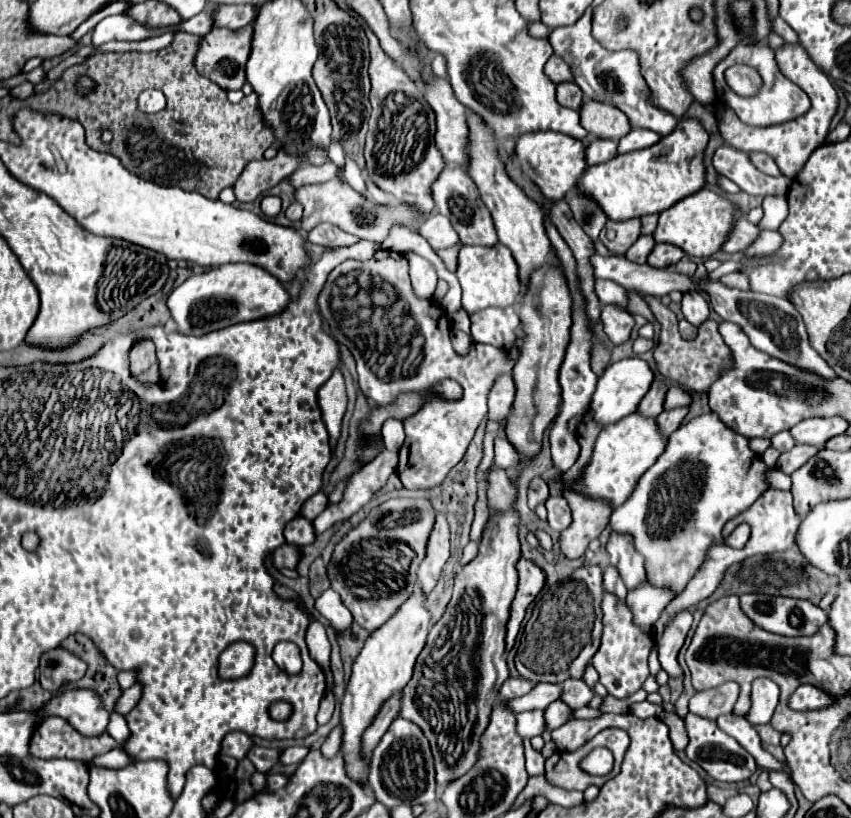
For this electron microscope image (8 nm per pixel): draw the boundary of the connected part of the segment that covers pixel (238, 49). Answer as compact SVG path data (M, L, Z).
M215 27L209 35L203 37L203 43L197 51L195 67L201 71L201 75L221 85L223 89L241 89L247 81L245 63L251 53L251 39L253 39L253 27L243 27L241 31L229 31L225 27Z

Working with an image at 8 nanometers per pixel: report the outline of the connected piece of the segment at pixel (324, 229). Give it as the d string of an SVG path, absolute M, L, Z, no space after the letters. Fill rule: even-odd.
M321 223L309 233L309 241L315 245L325 245L325 247L347 247L347 245L355 245L359 237L345 233L343 229L335 225Z

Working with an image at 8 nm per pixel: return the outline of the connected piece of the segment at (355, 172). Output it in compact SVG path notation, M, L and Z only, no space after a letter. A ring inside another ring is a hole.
M345 155L345 179L349 185L353 185L357 191L361 191L361 195L365 195L365 181L363 181L361 169L349 155Z

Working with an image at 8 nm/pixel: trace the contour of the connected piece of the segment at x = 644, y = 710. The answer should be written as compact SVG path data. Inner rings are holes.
M643 701L643 703L633 703L633 705L631 705L631 713L637 715L639 719L661 717L663 707L661 707L661 705L653 705L653 703L649 703L649 701Z

